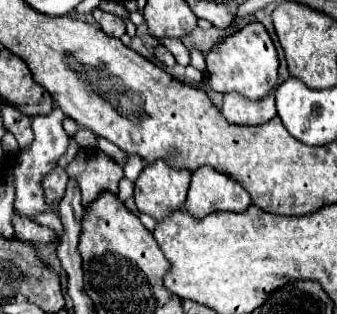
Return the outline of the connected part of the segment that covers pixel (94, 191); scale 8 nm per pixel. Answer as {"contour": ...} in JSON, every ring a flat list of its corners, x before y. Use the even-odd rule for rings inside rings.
{"contour":[[81,148,65,172,77,180,83,194,83,208,95,202,103,192,119,194,119,180,125,176,123,168,97,148]]}

